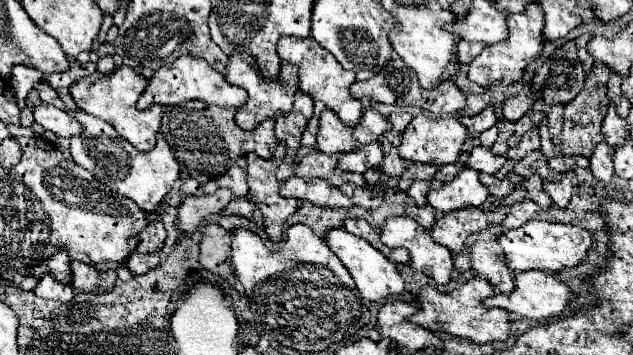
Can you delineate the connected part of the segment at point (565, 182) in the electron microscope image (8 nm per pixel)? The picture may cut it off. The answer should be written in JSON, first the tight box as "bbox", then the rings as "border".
{"bbox":[543,170,579,208],"border":[[[573,170],[569,172],[563,172],[561,180],[559,182],[551,182],[551,180],[543,180],[543,190],[553,198],[553,202],[561,208],[565,208],[573,196],[573,190],[575,186],[579,184],[577,176]]]}

